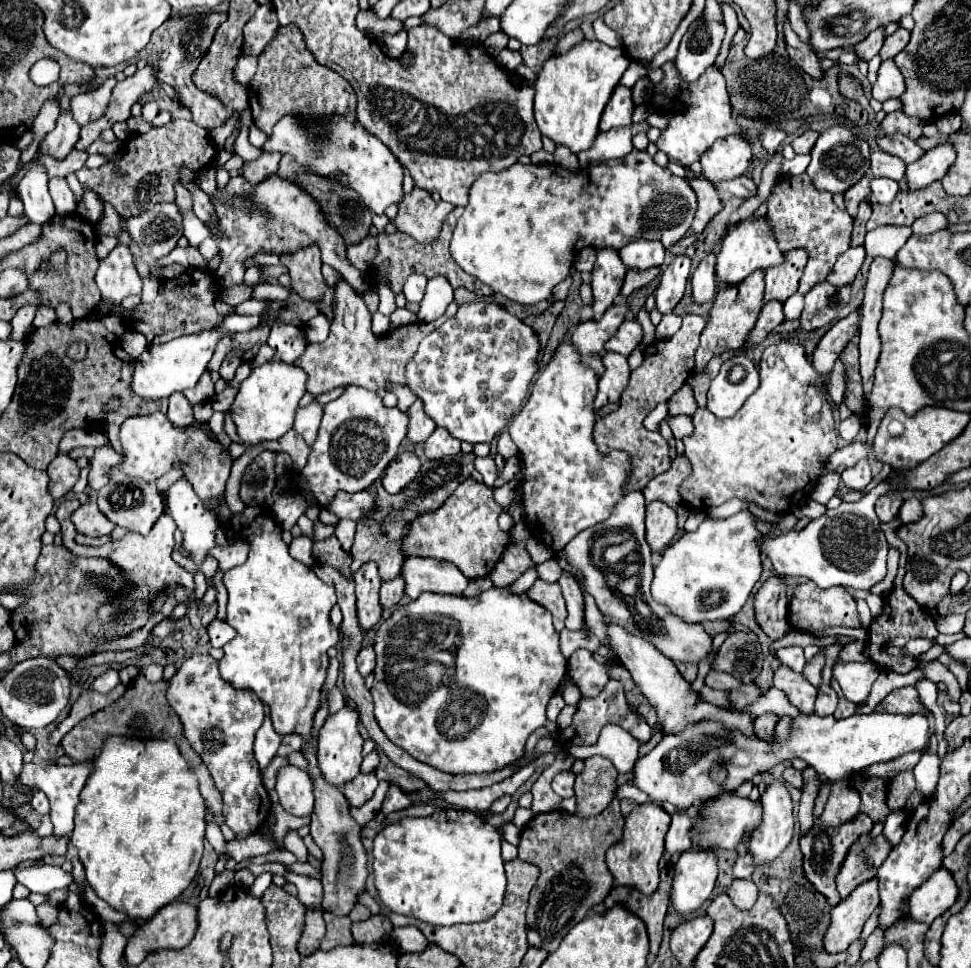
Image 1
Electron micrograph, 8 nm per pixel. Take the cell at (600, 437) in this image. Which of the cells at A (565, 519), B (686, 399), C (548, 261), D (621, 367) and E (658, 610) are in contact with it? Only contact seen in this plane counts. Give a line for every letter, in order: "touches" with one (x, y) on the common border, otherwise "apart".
A: touches (610, 452)
B: touches (674, 393)
C: apart
D: touches (625, 387)
E: touches (632, 490)

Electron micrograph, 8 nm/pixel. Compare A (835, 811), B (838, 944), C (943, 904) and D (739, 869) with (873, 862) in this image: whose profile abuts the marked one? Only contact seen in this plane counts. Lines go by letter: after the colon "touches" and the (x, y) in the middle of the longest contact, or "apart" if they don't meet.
A: apart
B: touches (857, 887)
C: apart
D: apart

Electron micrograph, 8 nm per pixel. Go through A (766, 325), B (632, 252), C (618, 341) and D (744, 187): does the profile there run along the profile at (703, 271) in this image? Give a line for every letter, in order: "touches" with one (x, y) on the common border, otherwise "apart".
A: apart
B: apart
C: apart
D: apart

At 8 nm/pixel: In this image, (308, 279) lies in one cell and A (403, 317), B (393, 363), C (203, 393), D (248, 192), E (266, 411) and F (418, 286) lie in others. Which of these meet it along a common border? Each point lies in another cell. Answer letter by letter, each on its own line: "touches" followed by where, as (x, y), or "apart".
A: apart
B: touches (333, 304)
C: apart
D: touches (304, 248)
E: apart
F: apart

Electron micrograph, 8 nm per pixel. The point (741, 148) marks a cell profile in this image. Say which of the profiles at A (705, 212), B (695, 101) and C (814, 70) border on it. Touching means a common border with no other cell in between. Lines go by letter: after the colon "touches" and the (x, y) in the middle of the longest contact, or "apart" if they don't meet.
A: touches (707, 180)
B: touches (716, 140)
C: apart

